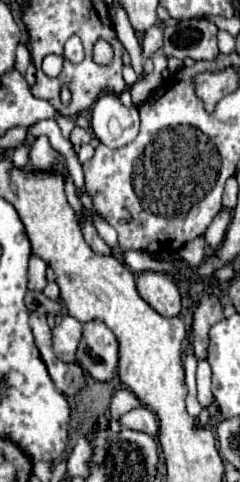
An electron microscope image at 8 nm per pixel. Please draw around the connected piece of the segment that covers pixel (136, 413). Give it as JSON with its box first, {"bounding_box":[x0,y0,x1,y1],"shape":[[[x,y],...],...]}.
{"bounding_box":[119,406,157,434],"shape":[[[139,406],[139,408],[133,408],[129,412],[125,412],[121,418],[119,418],[121,426],[125,428],[131,428],[131,430],[139,430],[139,432],[147,432],[147,434],[155,434],[157,432],[157,418],[155,414],[147,408],[147,406]]]}

